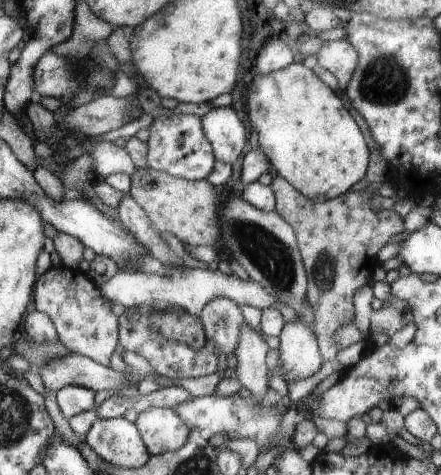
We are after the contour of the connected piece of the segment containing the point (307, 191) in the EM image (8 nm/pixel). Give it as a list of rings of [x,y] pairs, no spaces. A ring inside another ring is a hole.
[[[292,63],[270,74],[256,75],[248,88],[248,118],[257,132],[259,146],[264,149],[272,170],[291,183],[300,194],[316,202],[335,199],[349,191],[366,176],[368,146],[364,133],[352,114],[342,106],[342,100],[304,63]]]

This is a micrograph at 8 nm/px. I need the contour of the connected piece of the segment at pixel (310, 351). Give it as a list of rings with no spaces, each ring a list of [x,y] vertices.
[[[302,320],[285,324],[279,337],[278,352],[282,366],[286,368],[286,374],[282,378],[286,382],[312,377],[322,368],[323,358],[317,336]]]

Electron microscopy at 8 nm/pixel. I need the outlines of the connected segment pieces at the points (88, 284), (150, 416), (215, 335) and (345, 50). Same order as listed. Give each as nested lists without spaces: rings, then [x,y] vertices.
[[[51,266],[36,276],[33,308],[52,319],[59,341],[70,352],[91,358],[105,367],[109,366],[110,356],[118,344],[118,316],[102,298],[99,287],[90,276],[80,270]]]
[[[152,407],[141,411],[134,423],[151,455],[180,450],[191,433],[184,420],[171,408]]]
[[[226,297],[214,298],[202,309],[200,320],[208,338],[208,348],[217,355],[236,354],[240,330],[246,322],[242,309],[235,302]]]
[[[347,40],[326,41],[317,52],[318,64],[336,77],[342,94],[346,92],[352,73],[358,66],[358,52]]]

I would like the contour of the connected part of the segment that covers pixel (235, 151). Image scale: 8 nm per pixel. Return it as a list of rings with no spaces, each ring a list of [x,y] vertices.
[[[212,107],[202,118],[203,131],[211,141],[217,161],[236,162],[246,142],[244,122],[230,107]]]

